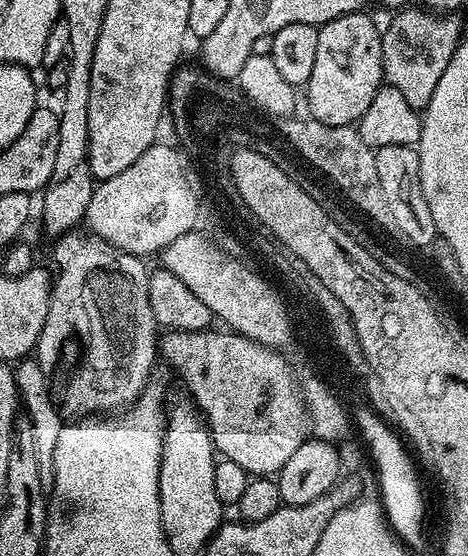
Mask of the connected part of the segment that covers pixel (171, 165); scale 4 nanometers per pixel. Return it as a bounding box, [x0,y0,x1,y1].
[85,143,200,258]

